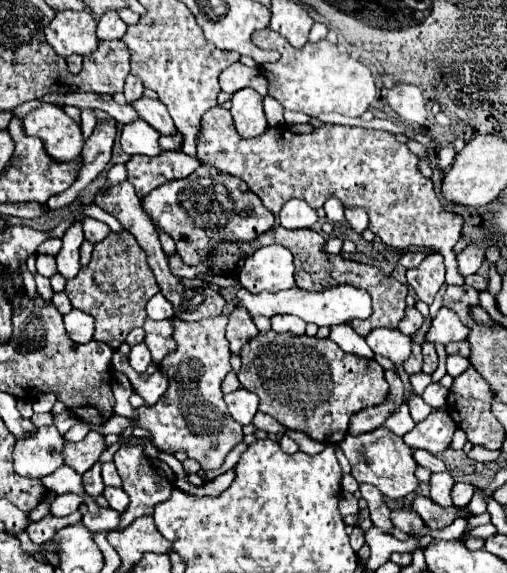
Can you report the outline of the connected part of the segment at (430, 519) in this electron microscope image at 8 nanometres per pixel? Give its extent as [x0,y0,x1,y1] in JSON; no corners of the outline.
[412,494,468,528]

